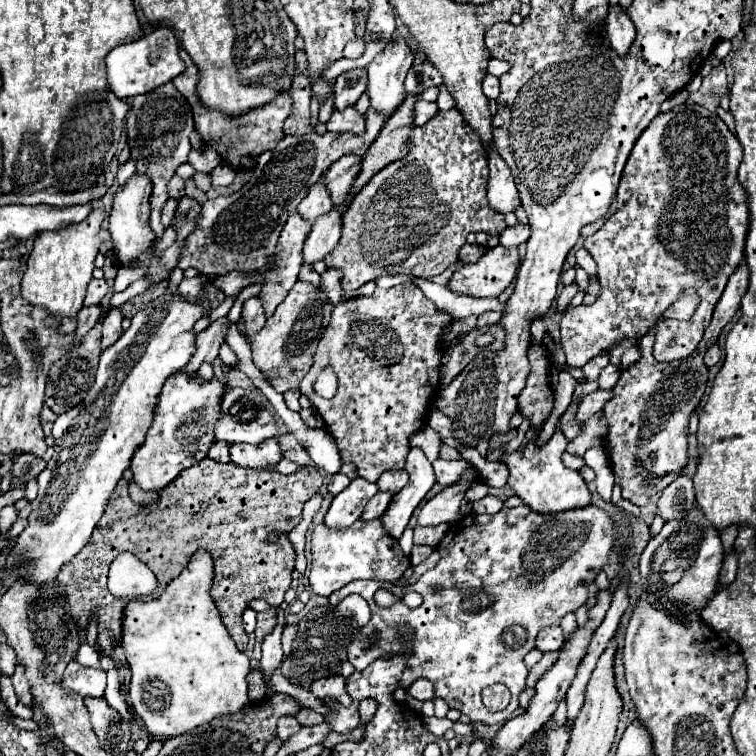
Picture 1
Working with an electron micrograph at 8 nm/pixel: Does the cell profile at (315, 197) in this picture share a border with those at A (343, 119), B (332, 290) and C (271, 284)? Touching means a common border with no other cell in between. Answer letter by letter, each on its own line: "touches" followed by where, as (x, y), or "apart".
A: apart
B: apart
C: touches (303, 217)

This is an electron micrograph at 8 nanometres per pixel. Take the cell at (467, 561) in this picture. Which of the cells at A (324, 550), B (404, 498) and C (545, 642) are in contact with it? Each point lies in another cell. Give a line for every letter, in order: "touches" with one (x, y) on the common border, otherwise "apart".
A: touches (360, 579)
B: apart
C: touches (543, 629)

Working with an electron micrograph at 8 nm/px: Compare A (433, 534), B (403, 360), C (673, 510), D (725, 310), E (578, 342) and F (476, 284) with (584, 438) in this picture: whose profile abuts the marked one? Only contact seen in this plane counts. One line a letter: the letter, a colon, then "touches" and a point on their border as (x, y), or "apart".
A: apart
B: apart
C: apart
D: touches (607, 426)
E: apart
F: apart

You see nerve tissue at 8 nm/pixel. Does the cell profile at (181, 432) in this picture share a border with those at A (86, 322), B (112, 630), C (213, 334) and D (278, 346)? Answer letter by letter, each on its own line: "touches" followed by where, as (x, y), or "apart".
A: apart
B: touches (180, 473)
C: touches (188, 372)
D: apart

